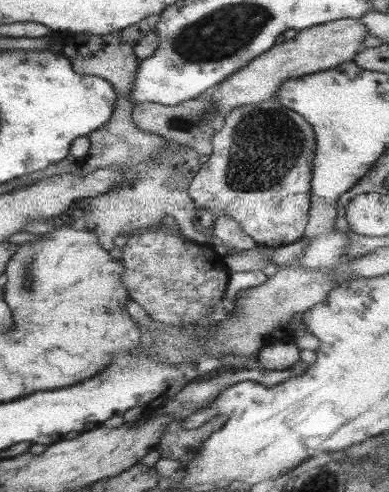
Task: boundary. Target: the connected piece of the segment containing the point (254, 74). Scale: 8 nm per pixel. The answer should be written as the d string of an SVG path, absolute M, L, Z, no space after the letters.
M347 18L300 30L293 38L274 44L268 51L262 52L235 73L231 73L230 77L218 83L204 96L209 98L215 110L227 108L227 111L237 106L271 99L277 86L287 78L299 78L301 75L329 70L338 64L351 61L357 48L363 45L367 33L367 28L358 19Z

